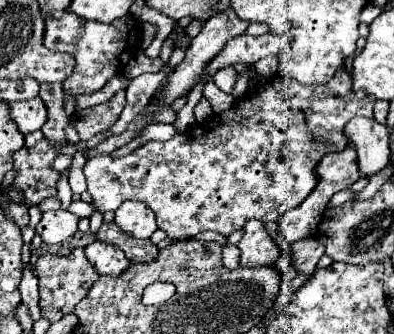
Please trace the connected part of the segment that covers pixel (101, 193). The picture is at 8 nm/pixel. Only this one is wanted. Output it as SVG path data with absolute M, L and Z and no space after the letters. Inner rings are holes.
M344 67L324 85L302 85L280 75L256 85L228 111L212 115L206 123L198 123L186 133L176 133L168 141L148 141L124 157L96 155L84 165L88 191L94 199L92 203L100 213L106 213L116 211L128 199L142 201L154 211L158 229L166 231L170 239L192 239L208 229L228 237L232 231L242 229L248 219L258 219L262 223L278 221L284 213L298 207L318 183L314 165L318 165L326 153L318 151L318 147L310 147L310 139L326 139L326 143L334 143L334 147L342 151L348 145L344 135L346 123L356 115L372 117L370 97L352 91L350 85L350 73Z

